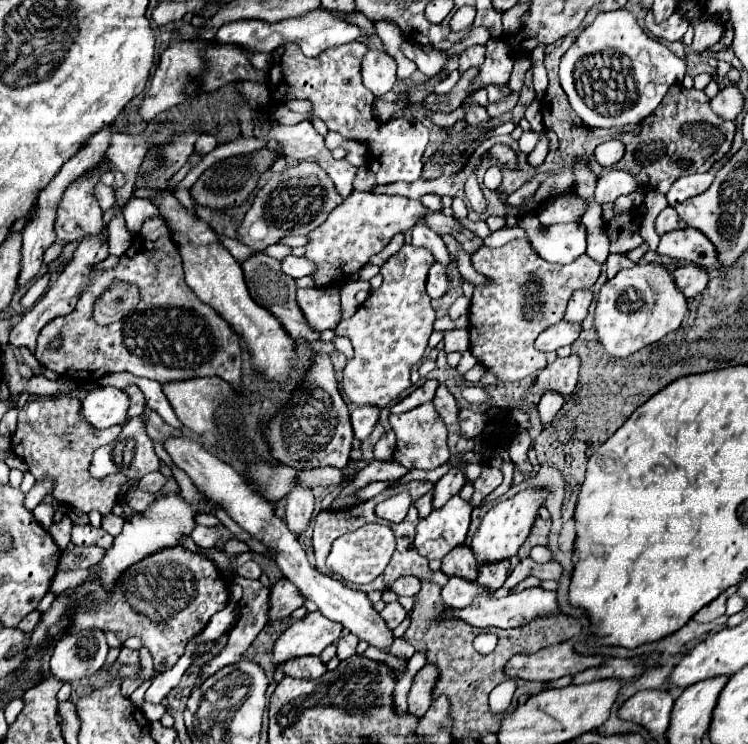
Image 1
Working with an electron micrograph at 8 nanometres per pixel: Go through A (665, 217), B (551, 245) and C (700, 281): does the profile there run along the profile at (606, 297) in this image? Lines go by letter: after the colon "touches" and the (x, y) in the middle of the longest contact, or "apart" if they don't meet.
A: apart
B: apart
C: touches (678, 287)

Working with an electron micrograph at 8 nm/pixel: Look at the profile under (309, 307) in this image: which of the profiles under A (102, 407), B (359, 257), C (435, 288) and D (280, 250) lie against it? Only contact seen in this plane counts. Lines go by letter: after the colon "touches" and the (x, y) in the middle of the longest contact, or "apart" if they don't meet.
A: apart
B: touches (326, 287)
C: apart
D: apart

